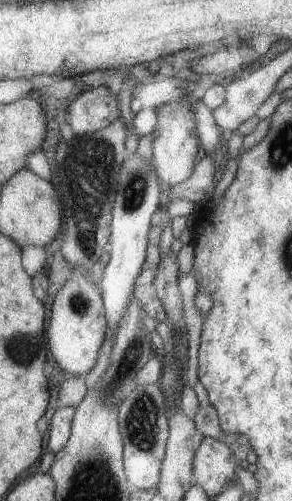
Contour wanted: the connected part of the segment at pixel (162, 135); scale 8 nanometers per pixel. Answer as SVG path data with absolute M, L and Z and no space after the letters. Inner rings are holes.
M181 91L174 94L172 100L156 108L155 112L157 124L153 130L156 136L153 142L154 165L160 182L173 187L190 178L201 142L195 127L193 112L183 101Z

